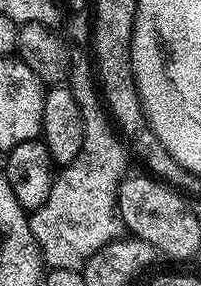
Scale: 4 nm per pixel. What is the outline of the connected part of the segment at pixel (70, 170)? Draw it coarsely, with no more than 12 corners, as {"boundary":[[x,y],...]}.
{"boundary":[[90,58],[67,78],[83,147],[29,226],[49,269],[80,270],[123,233],[127,149]]}

